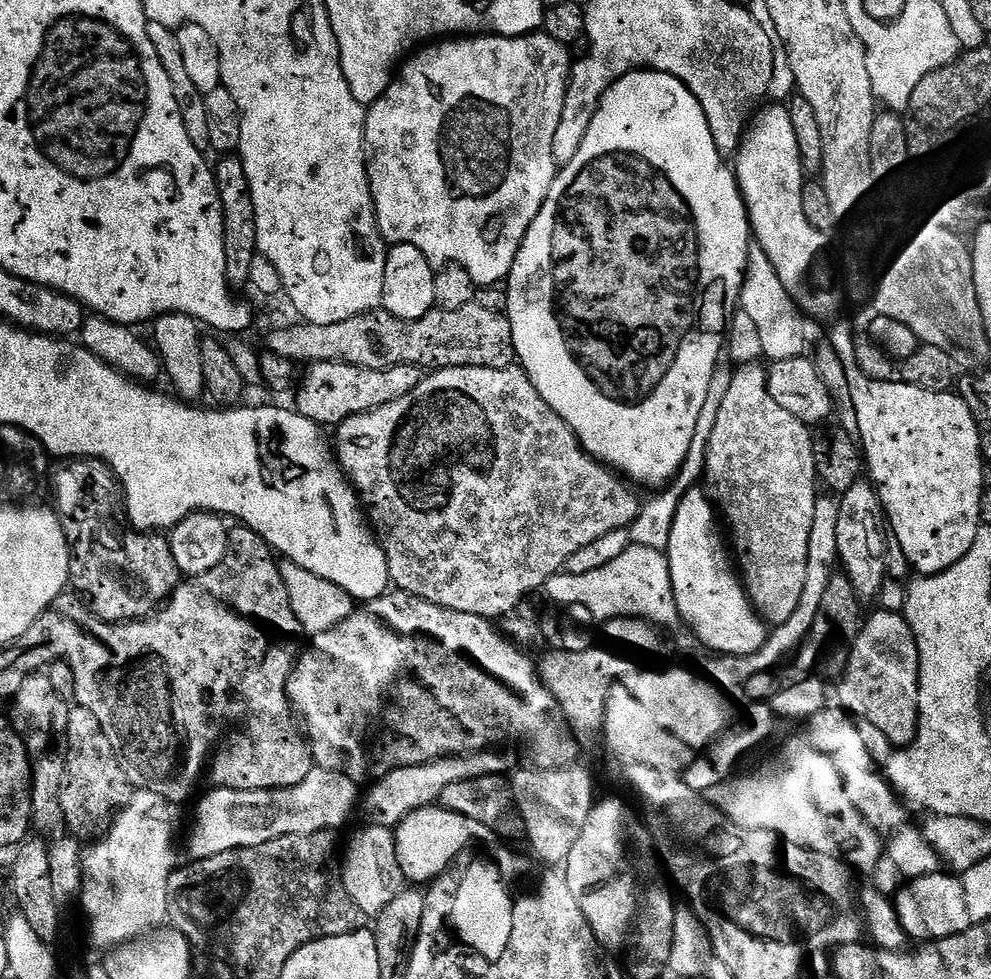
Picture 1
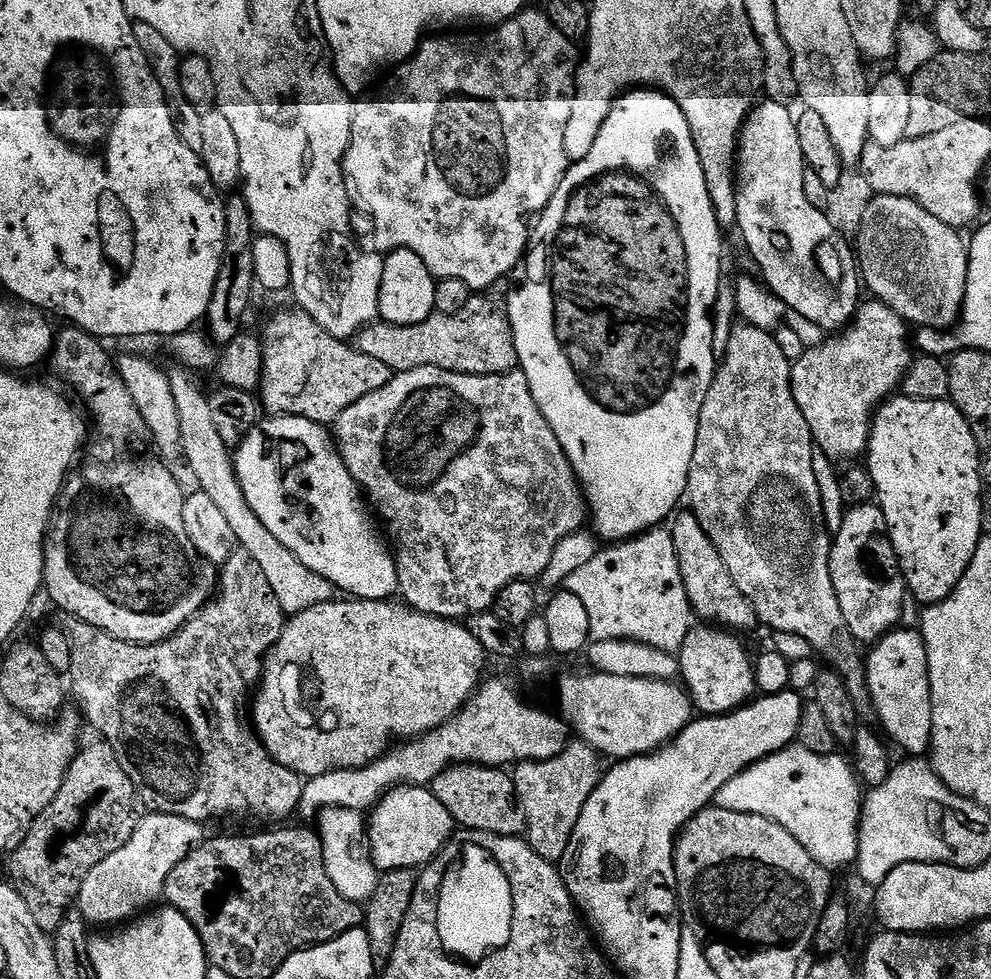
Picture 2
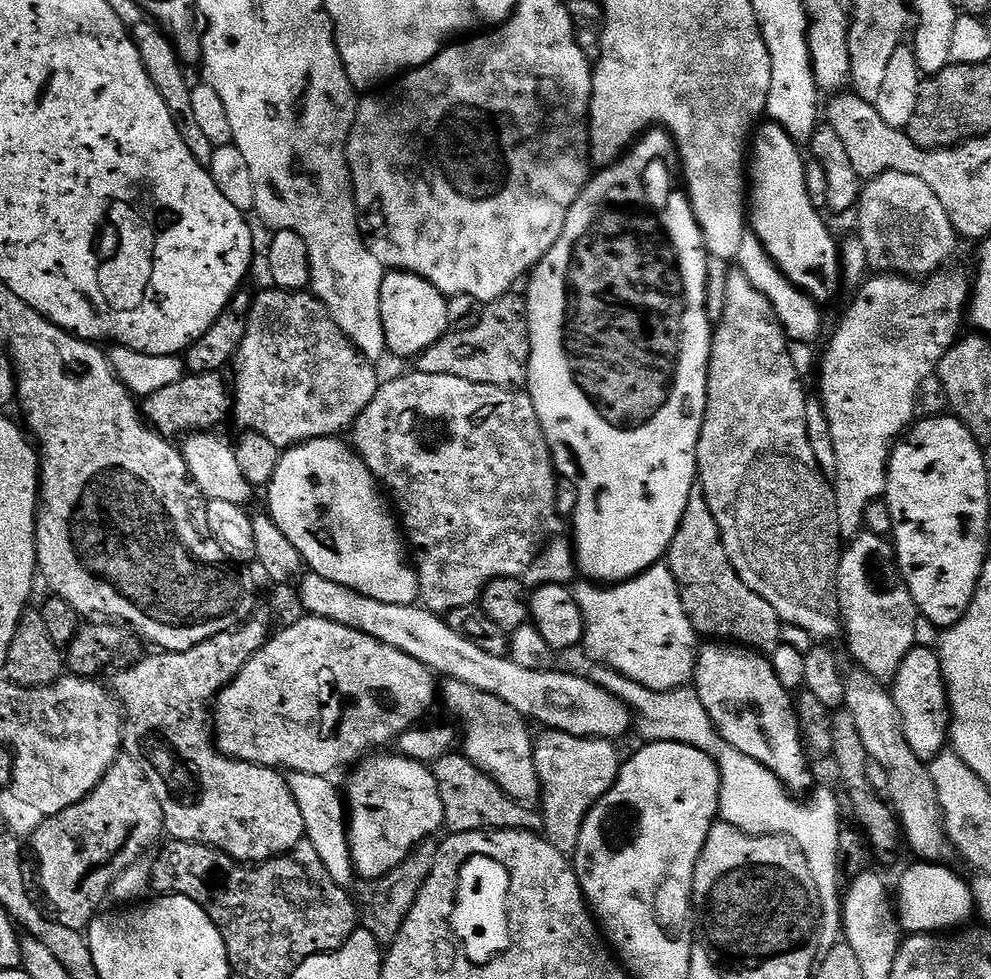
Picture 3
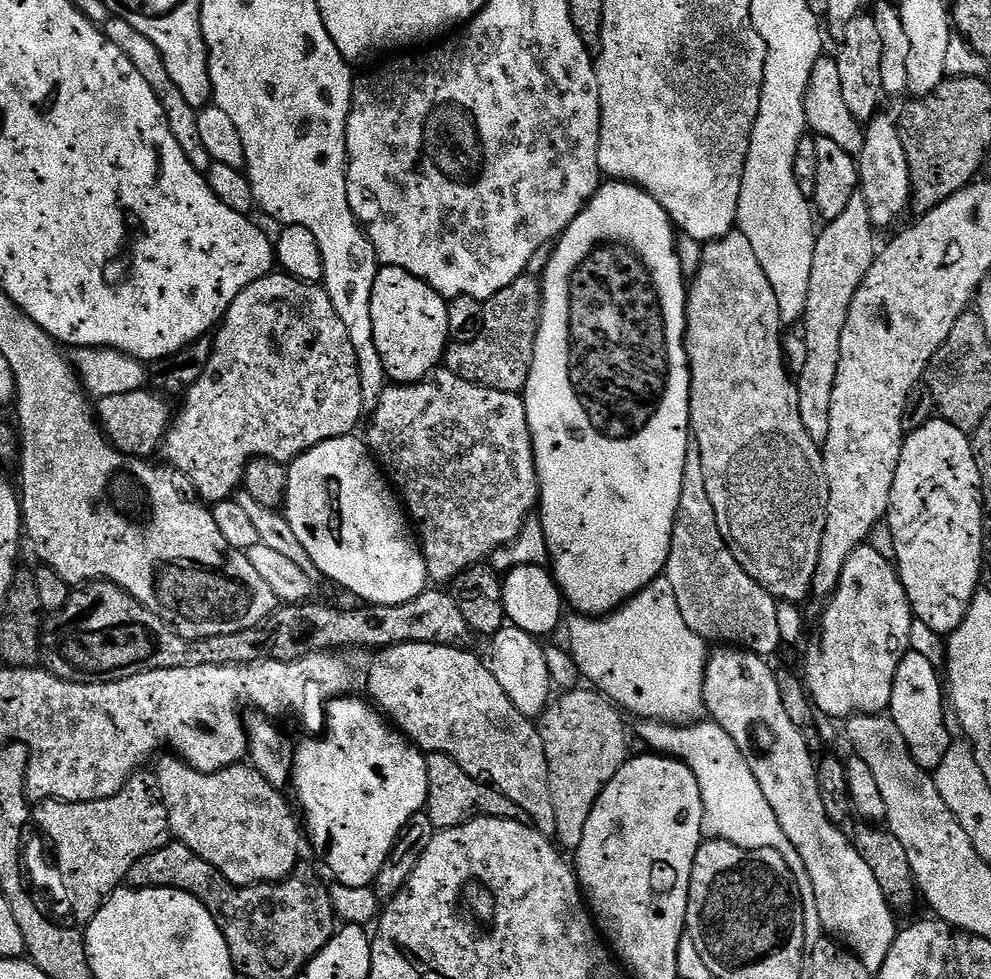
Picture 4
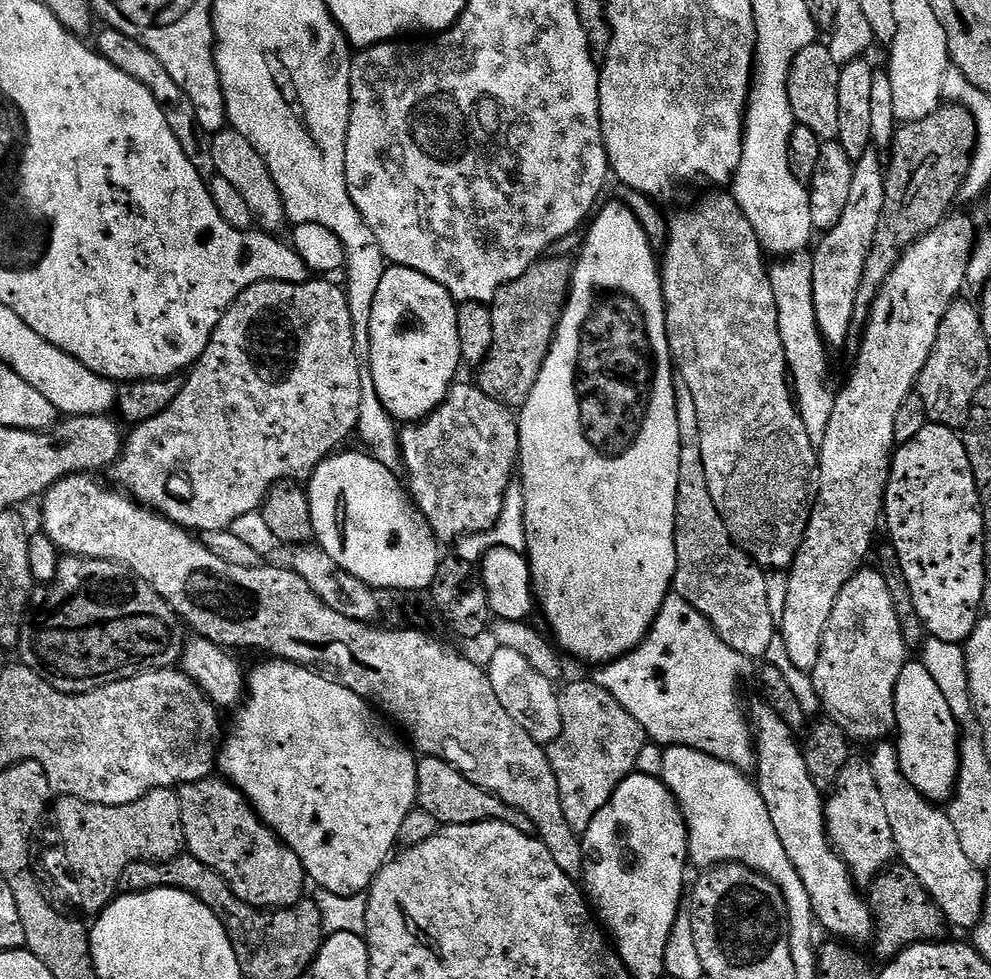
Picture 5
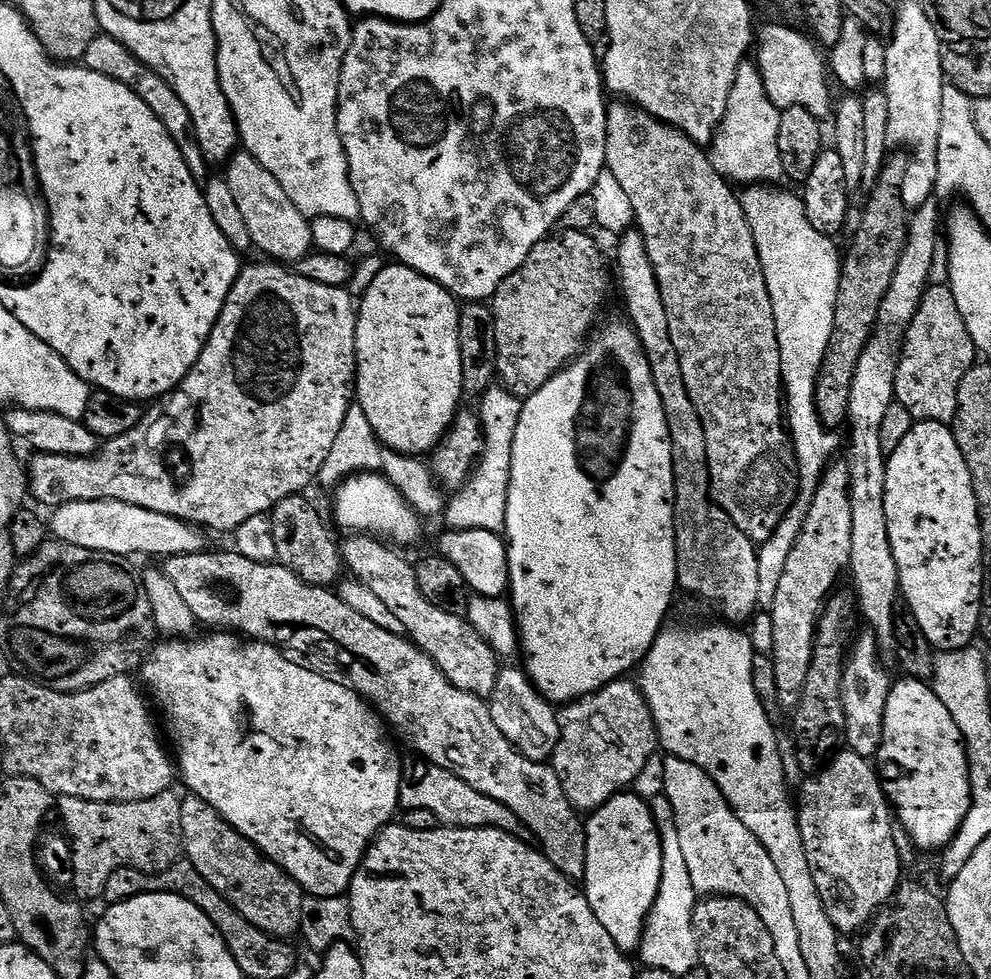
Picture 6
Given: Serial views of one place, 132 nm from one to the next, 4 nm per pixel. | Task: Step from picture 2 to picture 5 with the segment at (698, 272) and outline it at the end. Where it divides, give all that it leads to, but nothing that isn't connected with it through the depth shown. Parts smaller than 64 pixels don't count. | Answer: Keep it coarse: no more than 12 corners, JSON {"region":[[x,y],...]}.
{"region":[[587,225],[518,412],[528,569],[608,665],[676,579],[658,256]]}

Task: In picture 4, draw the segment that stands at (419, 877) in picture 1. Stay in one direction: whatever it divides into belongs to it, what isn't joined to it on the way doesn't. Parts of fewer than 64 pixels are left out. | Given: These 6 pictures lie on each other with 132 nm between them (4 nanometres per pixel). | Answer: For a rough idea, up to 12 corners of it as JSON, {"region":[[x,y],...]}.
{"region":[[367,699],[294,748],[306,836],[375,885],[428,802],[425,753]]}

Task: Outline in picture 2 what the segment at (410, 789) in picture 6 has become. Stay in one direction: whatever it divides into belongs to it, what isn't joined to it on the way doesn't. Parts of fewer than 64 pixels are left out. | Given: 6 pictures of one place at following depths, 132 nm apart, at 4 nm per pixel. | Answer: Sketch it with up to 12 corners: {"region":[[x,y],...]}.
{"region":[[455,764],[430,785],[468,832],[525,835],[515,779]]}

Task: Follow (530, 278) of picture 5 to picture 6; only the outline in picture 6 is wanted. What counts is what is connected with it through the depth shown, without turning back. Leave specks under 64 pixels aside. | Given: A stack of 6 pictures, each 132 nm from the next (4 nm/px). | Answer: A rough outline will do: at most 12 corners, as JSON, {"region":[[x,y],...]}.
{"region":[[594,237],[534,246],[490,301],[498,376],[533,396],[584,351],[612,280]]}

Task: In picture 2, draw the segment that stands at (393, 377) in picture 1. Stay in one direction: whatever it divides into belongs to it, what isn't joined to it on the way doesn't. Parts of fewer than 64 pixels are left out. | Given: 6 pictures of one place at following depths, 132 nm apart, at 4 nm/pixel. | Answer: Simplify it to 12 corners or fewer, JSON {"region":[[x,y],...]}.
{"region":[[303,310],[262,331],[259,399],[331,425],[393,372]]}

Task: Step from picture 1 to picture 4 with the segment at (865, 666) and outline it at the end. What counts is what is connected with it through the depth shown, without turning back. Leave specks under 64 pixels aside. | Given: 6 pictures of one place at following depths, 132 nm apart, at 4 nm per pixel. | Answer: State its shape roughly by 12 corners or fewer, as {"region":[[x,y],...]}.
{"region":[[910,650],[890,715],[914,762],[934,770],[954,738],[941,673]]}

